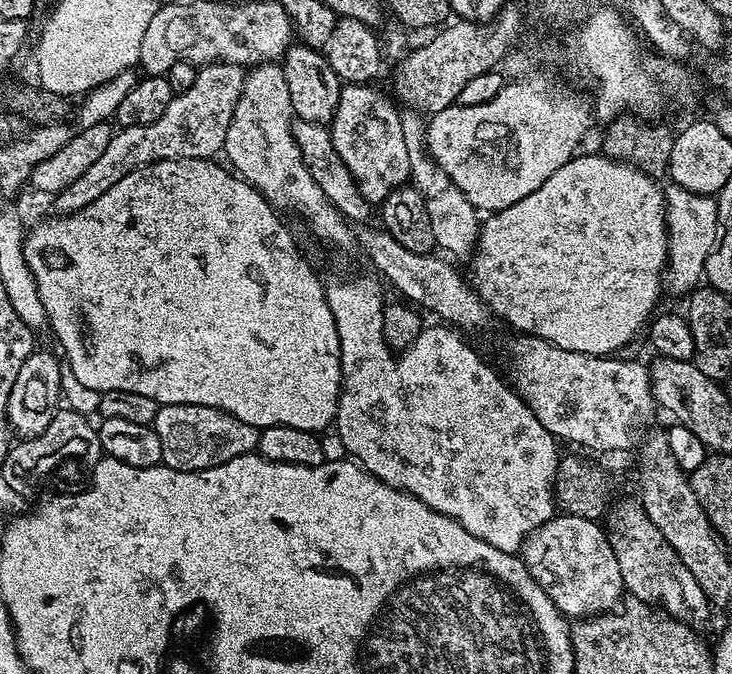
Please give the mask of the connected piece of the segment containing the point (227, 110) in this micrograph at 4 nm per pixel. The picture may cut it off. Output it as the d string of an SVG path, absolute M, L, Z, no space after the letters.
M206 64L197 71L194 86L190 90L175 93L166 106L166 114L153 124L120 128L113 135L110 146L70 186L55 193L56 212L67 214L77 212L94 198L102 198L114 182L122 182L126 174L155 160L206 160L215 157L226 142L226 130L230 130L230 120L234 118L235 107L244 89L246 72L239 64Z

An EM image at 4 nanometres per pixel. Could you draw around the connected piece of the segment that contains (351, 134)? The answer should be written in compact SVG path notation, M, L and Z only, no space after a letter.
M344 84L340 89L338 106L330 121L330 131L334 150L342 162L346 162L346 170L354 174L354 182L362 196L373 206L383 205L384 200L394 190L405 187L412 175L410 154L406 150L406 138L402 138L402 122L400 121L401 109L395 108L382 93L372 84Z

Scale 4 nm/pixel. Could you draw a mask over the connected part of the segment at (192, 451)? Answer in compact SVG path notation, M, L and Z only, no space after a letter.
M161 404L155 430L162 442L162 463L183 472L201 472L232 458L253 455L260 447L261 429L250 426L214 406L197 404Z

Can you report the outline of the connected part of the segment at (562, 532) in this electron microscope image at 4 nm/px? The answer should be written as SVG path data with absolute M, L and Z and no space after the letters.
M567 514L553 515L524 539L522 559L534 582L546 590L566 618L587 618L613 611L621 603L620 595L625 595L616 552L597 521Z

